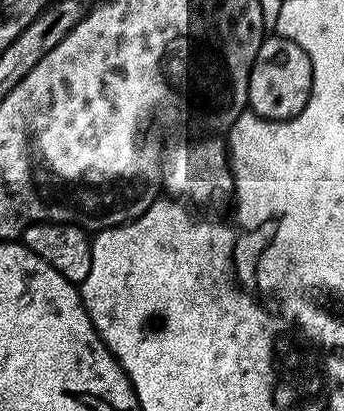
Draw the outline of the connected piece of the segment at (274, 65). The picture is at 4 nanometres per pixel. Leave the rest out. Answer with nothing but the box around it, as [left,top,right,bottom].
[247,34,311,119]

